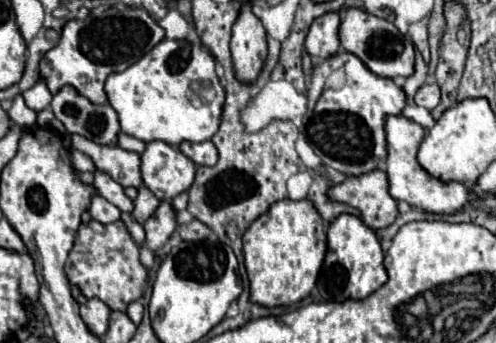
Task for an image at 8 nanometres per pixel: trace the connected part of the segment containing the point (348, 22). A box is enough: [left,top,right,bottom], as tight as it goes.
[340,9,414,77]

